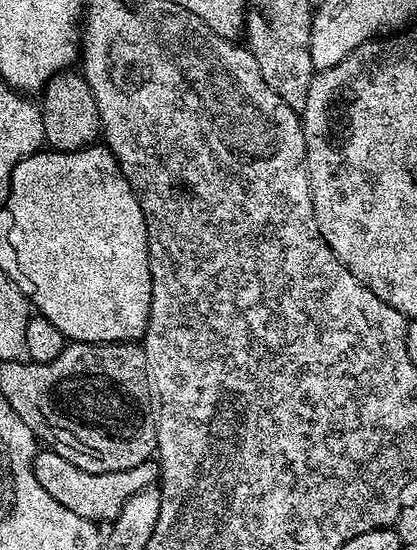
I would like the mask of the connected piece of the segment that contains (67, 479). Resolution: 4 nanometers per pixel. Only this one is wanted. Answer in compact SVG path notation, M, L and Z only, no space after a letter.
M47 449L37 450L36 460L32 463L34 477L38 483L58 505L70 509L70 513L78 513L78 517L93 521L111 521L122 513L122 505L134 497L134 493L144 491L157 482L160 465L159 462L149 461L142 465L134 465L134 469L122 469L114 473L86 473L86 469L78 469L78 465L70 465L66 457L58 457L58 453Z

